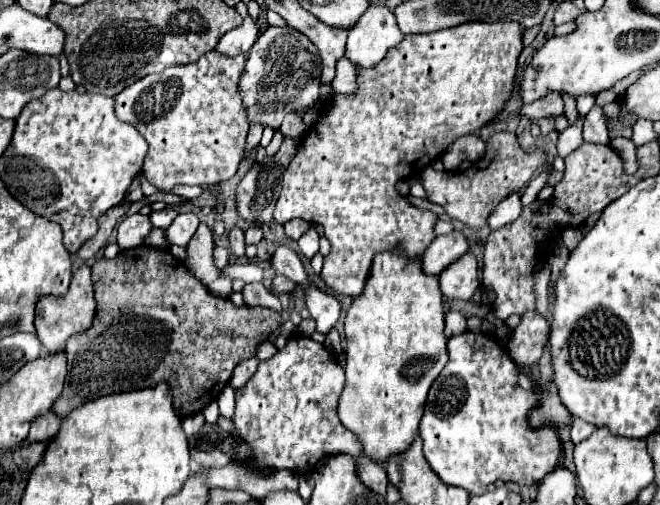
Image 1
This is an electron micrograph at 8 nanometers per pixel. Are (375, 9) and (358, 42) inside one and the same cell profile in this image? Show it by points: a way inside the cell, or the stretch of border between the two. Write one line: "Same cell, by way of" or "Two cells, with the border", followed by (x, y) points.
Same cell, by way of (374, 28)

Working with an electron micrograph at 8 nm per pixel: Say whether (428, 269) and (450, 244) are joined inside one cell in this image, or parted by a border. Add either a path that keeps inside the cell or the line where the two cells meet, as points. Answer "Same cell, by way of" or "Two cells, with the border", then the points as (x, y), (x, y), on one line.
Same cell, by way of (433, 254)

